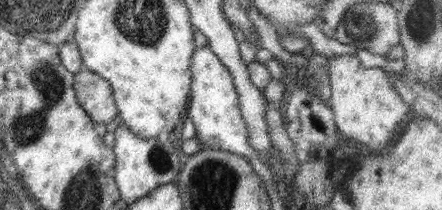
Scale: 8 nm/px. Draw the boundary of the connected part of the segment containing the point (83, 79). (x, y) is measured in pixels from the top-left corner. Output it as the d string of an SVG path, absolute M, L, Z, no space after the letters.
M83 69L74 74L73 87L79 105L93 122L106 125L117 119L112 87L104 77Z

